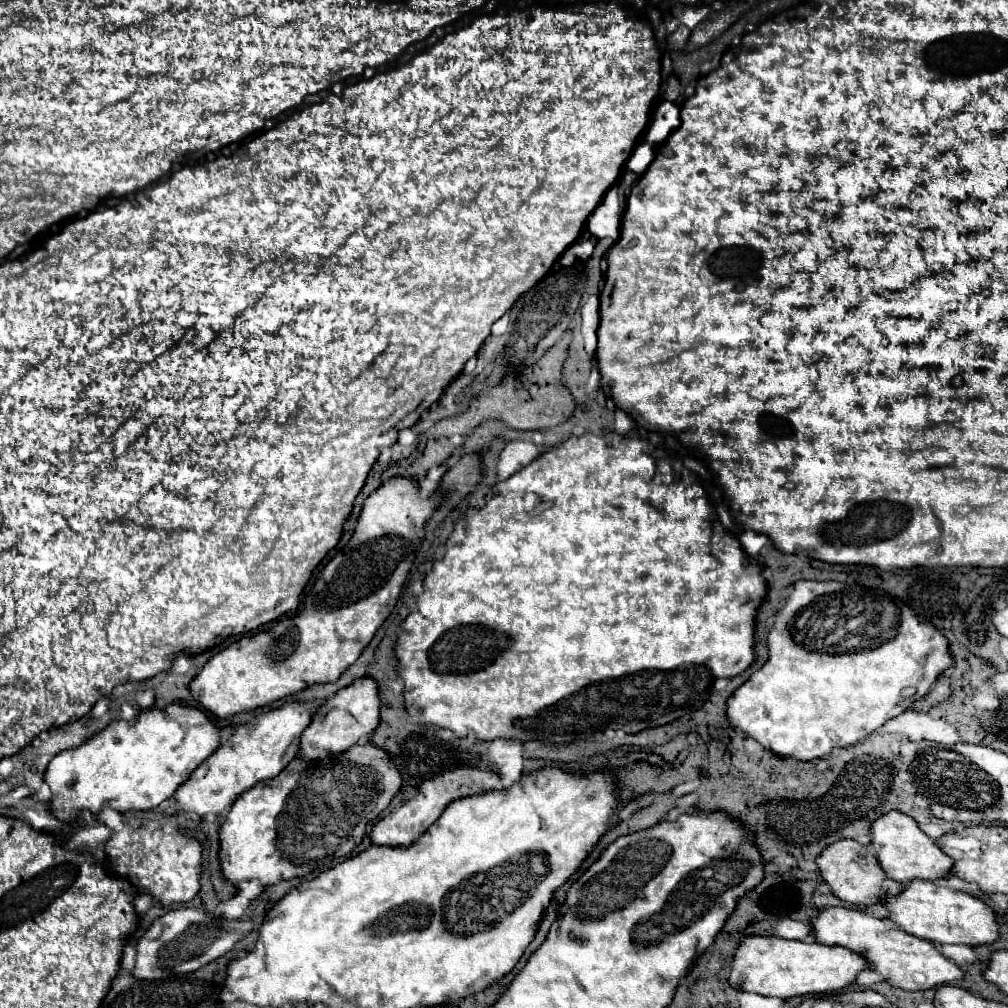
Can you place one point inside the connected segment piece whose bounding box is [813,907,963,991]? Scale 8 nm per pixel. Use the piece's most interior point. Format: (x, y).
(906, 961)

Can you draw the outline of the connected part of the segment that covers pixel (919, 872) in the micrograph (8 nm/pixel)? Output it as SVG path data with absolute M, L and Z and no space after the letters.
M891 811L883 817L879 817L873 825L873 851L883 867L883 871L899 881L899 883L909 883L913 879L923 879L923 881L937 881L937 879L945 879L951 875L951 867L953 861L951 857L947 857L933 839L929 839L917 825L915 819L911 819L909 815L903 815L899 811Z

